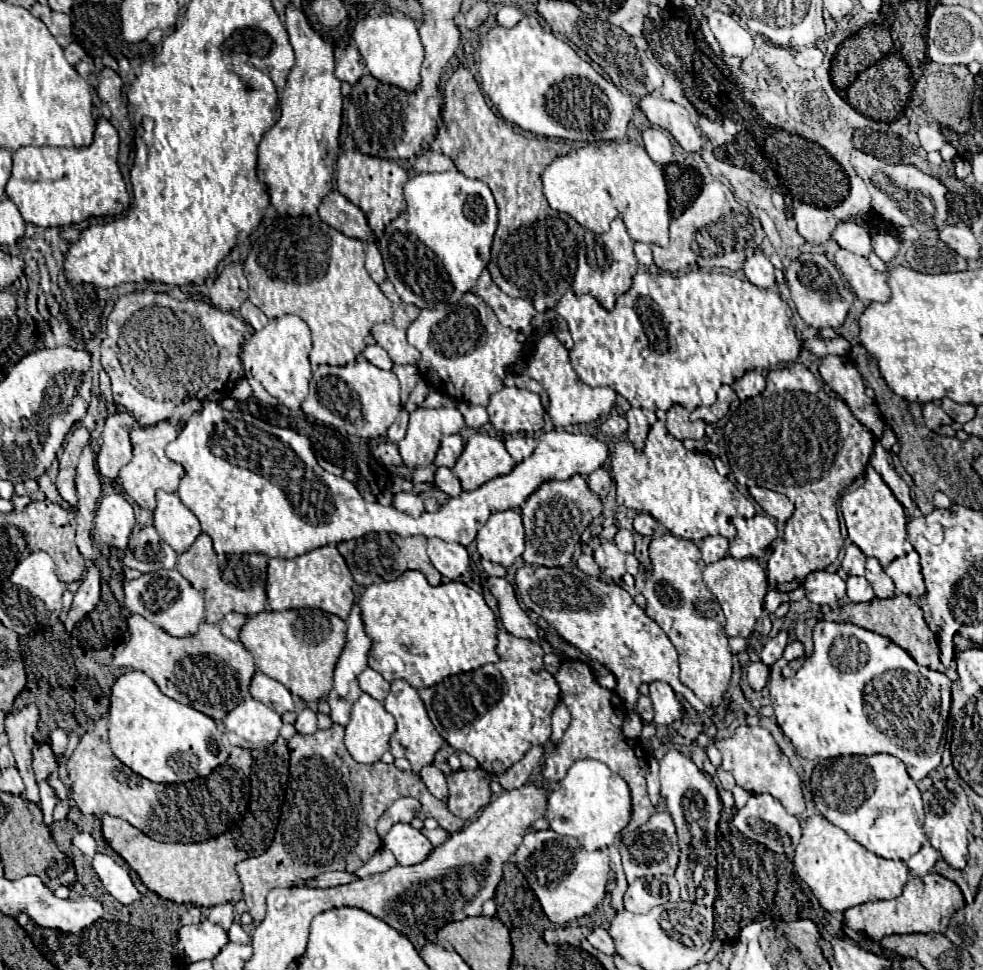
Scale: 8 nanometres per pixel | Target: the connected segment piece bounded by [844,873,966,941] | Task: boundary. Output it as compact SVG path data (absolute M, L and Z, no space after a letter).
M928 873L924 877L912 877L904 893L890 901L872 901L862 903L856 907L850 907L844 911L844 923L854 929L862 931L874 941L880 941L884 935L896 935L896 933L944 933L948 927L948 921L952 915L966 905L963 893L958 885L938 873Z

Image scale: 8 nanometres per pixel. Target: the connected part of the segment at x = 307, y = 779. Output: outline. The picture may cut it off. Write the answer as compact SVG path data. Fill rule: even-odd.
M334 723L326 731L318 729L312 735L298 733L288 741L292 791L300 813L294 819L288 817L286 821L280 821L272 845L262 855L244 859L236 865L244 901L248 905L248 913L254 917L254 923L264 919L266 895L270 889L296 887L326 871L354 873L368 863L382 847L376 833L376 821L398 797L414 795L422 803L418 817L434 817L448 833L456 833L464 827L464 821L452 815L440 799L432 797L422 779L412 771L400 771L396 765L386 765L382 761L376 765L360 765L348 755L342 737L344 727ZM312 837L318 837L322 847L308 847L306 841Z

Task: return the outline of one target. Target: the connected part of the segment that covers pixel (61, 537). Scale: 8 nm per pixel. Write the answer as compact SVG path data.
M48 499L32 501L24 511L14 513L14 525L22 531L26 543L28 543L28 549L30 551L46 551L58 565L60 581L64 581L64 583L78 581L86 569L84 557L80 557L80 551L76 549L76 530L72 521L74 521L74 513L66 511L64 507L60 507L58 503L52 503Z

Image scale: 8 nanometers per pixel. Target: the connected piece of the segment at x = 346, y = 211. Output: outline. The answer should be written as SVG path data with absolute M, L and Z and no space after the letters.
M332 191L330 195L326 195L322 199L322 203L318 207L318 215L324 223L328 223L336 231L344 233L346 237L354 237L354 239L362 239L362 241L372 239L372 231L366 223L364 213L338 191Z

